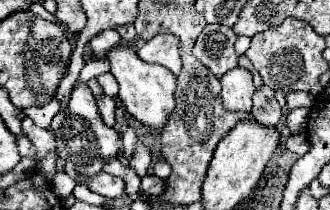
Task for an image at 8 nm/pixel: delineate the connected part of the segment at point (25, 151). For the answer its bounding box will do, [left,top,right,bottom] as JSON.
[16,134,34,158]

